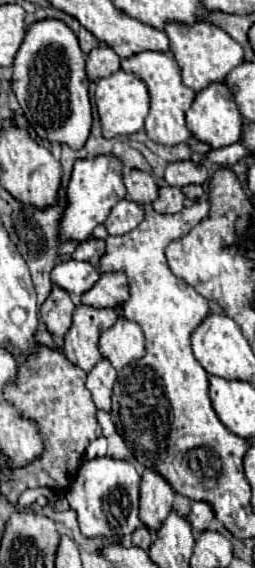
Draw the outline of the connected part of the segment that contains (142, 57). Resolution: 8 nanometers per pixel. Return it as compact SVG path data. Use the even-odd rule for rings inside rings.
M140 51L136 55L130 55L126 59L120 61L120 67L132 75L136 75L138 79L142 79L148 87L150 93L150 113L144 121L144 131L146 135L162 145L178 145L178 143L186 143L192 133L186 127L184 121L184 113L188 111L188 107L192 105L196 93L192 89L188 89L182 79L180 79L180 67L176 65L176 61L162 51Z

